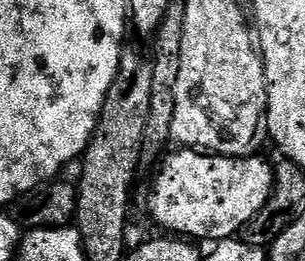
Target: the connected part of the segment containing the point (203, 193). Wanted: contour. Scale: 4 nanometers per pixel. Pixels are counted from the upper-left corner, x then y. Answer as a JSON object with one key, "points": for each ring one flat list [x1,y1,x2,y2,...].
{"points":[[193,148,175,151,161,159,162,167,146,198,151,216,166,229,163,231,190,240,219,242,239,235,270,199,274,190,274,168,270,160,262,158,263,155,228,157]]}

